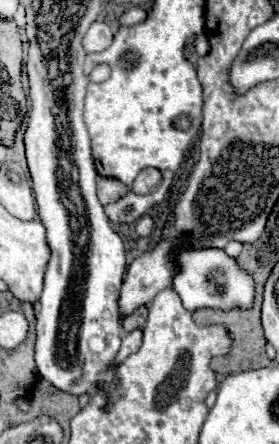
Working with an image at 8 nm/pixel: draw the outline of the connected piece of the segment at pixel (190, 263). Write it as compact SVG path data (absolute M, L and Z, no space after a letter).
M190 246L182 248L178 254L178 274L174 276L172 288L180 294L182 304L186 310L194 312L198 308L250 308L254 302L254 280L248 272L240 270L236 260L226 256L224 250L208 248L208 250L194 250Z

